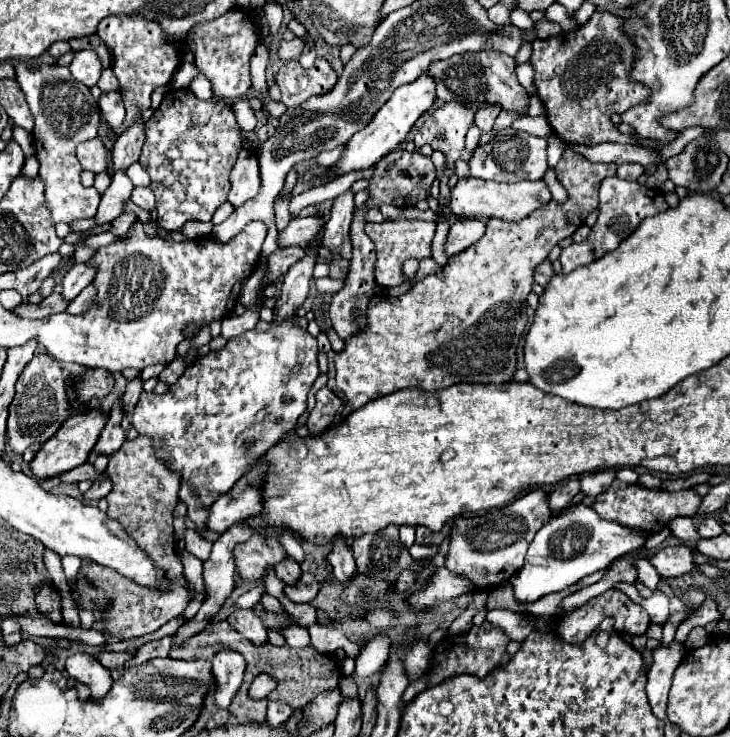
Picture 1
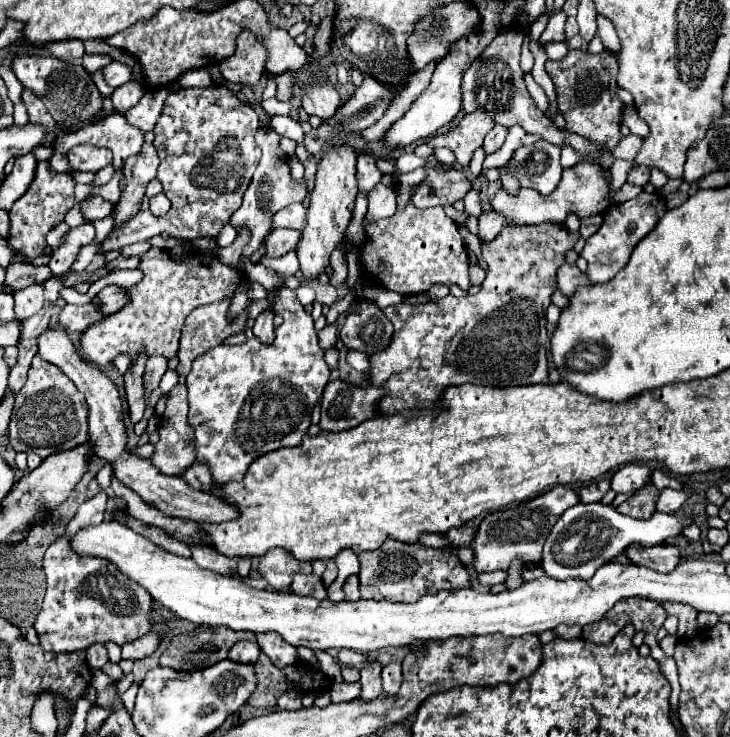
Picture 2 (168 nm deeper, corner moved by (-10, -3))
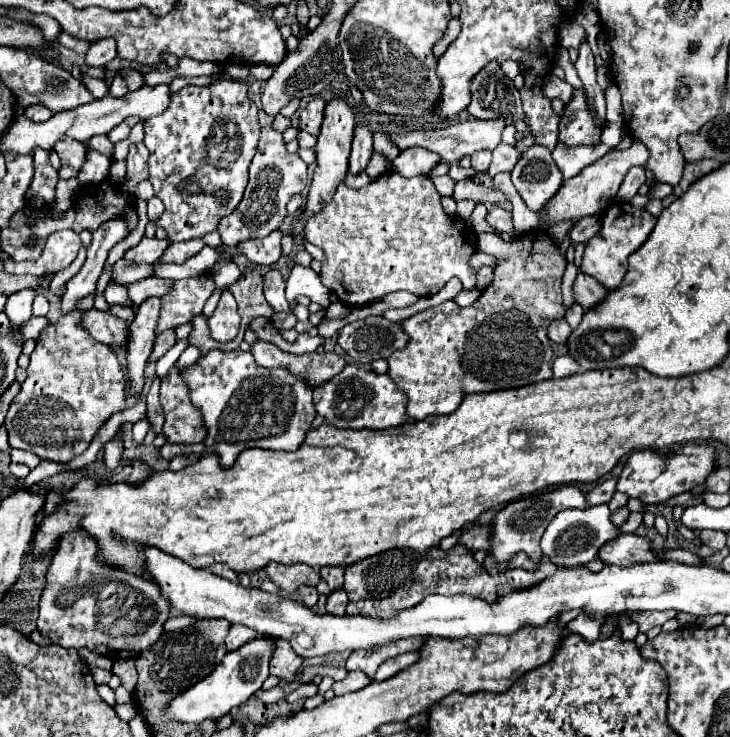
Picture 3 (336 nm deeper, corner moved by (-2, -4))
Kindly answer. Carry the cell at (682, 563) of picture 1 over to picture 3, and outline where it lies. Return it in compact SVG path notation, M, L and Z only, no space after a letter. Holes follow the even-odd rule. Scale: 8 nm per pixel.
M619 535L613 541L607 541L607 545L599 549L599 559L605 565L623 565L623 567L633 563L657 561L649 541L639 535Z

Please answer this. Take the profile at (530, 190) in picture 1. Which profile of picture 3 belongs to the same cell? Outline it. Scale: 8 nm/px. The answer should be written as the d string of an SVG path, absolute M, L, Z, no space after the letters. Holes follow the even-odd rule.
M633 141L633 145L625 151L609 151L605 157L601 157L599 161L591 163L589 167L585 167L577 177L573 179L567 179L559 193L549 201L547 205L547 223L549 225L555 225L559 221L565 221L565 219L575 219L579 221L581 217L587 217L587 215L599 215L607 209L607 201L609 197L615 197L617 191L619 191L619 185L623 181L623 177L627 175L627 171L635 165L641 165L645 167L649 159L649 153L647 153L647 147L641 143L641 141Z

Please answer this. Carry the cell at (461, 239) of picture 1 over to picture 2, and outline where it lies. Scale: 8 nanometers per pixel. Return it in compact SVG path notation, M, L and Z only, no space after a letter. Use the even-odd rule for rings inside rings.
M489 210L489 212L485 212L485 214L481 214L479 216L479 240L485 244L485 242L491 242L491 240L495 240L495 236L501 232L501 228L503 226L507 226L509 222L501 216L501 214L497 214L497 212L493 212L493 210Z

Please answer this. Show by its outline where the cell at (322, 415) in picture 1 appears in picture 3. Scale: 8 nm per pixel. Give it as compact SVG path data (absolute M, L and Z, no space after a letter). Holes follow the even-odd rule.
M347 365L331 381L317 387L313 391L313 403L317 413L323 415L329 425L335 425L339 429L389 429L411 421L405 409L407 395L397 389L391 377L355 365Z

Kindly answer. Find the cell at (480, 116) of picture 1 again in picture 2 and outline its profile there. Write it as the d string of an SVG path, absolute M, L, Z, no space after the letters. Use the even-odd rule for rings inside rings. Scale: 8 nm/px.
M497 124L495 128L491 128L491 132L485 136L485 142L483 142L483 148L487 154L495 152L501 148L501 144L505 142L505 136L507 136L507 128L503 128L501 124Z

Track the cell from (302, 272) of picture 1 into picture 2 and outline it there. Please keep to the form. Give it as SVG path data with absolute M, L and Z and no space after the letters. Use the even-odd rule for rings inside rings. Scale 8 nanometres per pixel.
M337 146L327 148L323 154L323 160L319 162L317 170L317 182L309 196L309 208L307 208L307 226L301 232L301 240L297 246L299 264L303 270L305 282L311 282L319 278L319 274L325 272L329 266L329 256L337 248L337 244L343 240L345 228L351 220L355 196L357 196L357 180L355 180L355 162L357 154L353 148Z

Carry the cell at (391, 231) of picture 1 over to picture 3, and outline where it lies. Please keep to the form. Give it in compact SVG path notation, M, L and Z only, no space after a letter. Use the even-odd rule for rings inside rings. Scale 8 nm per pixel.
M385 171L363 189L351 189L345 183L339 185L327 209L323 209L323 213L315 213L315 217L307 221L305 237L325 253L319 273L321 283L345 305L361 307L401 289L417 297L427 297L439 293L453 277L461 279L463 289L473 289L477 283L477 271L469 265L469 259L477 251L477 235L473 227L469 227L467 239L465 227L463 219L443 213L441 195L427 175L405 179L395 171Z

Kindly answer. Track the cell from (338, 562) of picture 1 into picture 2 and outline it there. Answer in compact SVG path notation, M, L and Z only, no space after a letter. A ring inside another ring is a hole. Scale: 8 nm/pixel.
M357 574L349 576L345 580L343 590L345 590L345 600L359 600L361 598L361 594L359 594L359 576Z

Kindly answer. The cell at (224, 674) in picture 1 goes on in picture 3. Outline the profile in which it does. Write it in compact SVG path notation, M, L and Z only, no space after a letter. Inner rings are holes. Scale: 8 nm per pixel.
M231 625L229 633L227 633L227 639L225 639L225 645L227 645L227 651L233 651L233 649L239 649L241 645L245 645L247 641L251 641L257 633L253 629L247 629L245 625Z

